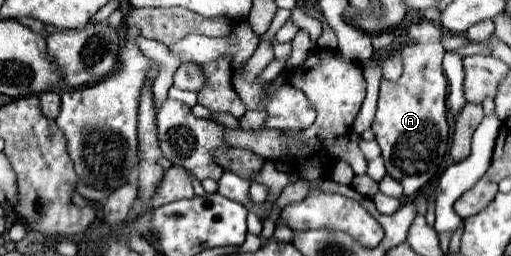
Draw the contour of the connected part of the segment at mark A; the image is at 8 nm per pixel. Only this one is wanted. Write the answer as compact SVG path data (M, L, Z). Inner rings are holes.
M421 19L407 29L407 37L409 39L401 49L405 65L403 75L397 81L381 79L379 105L371 129L383 151L387 175L403 185L405 197L413 197L441 167L447 151L449 125L445 109L447 79L441 69L441 59L445 55L441 45L443 27L435 25L435 21Z

